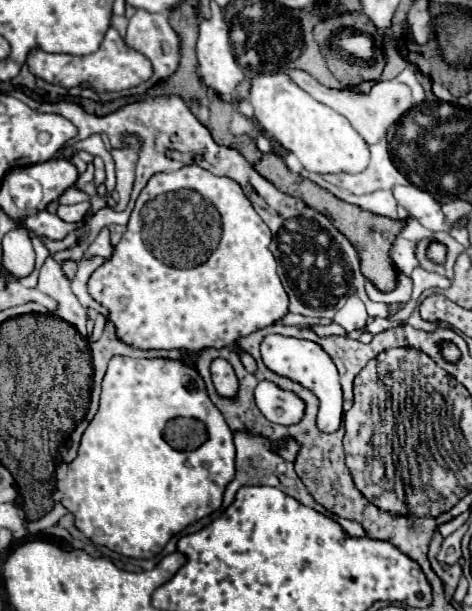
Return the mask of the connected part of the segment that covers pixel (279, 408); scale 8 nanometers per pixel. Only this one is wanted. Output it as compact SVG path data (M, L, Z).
M260 381L256 387L256 405L260 413L278 425L296 425L304 417L306 403L292 391L280 389L272 381Z

